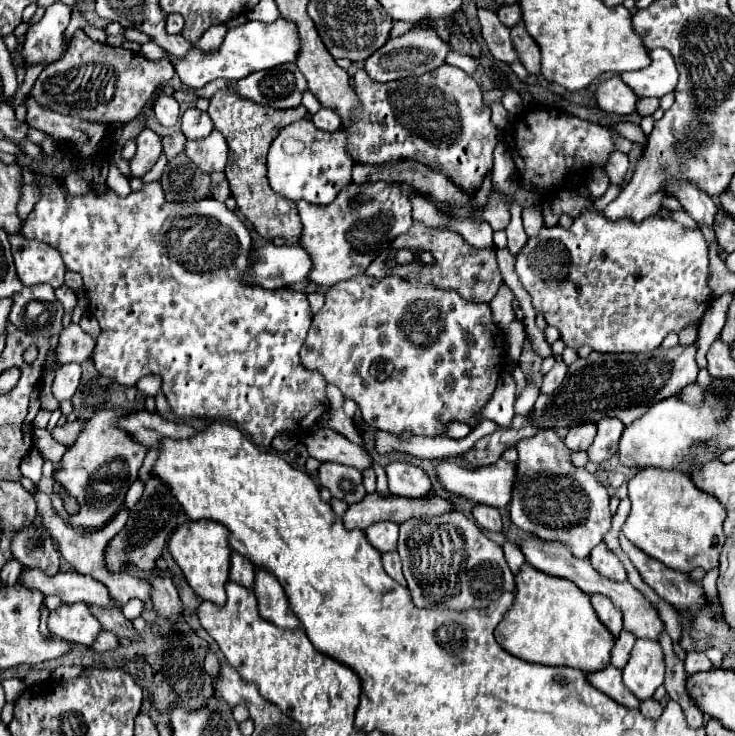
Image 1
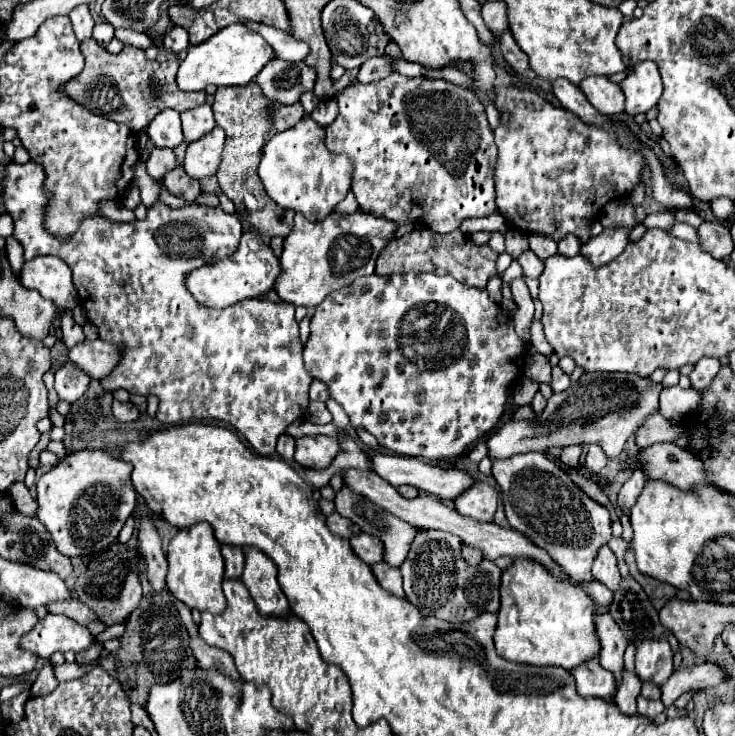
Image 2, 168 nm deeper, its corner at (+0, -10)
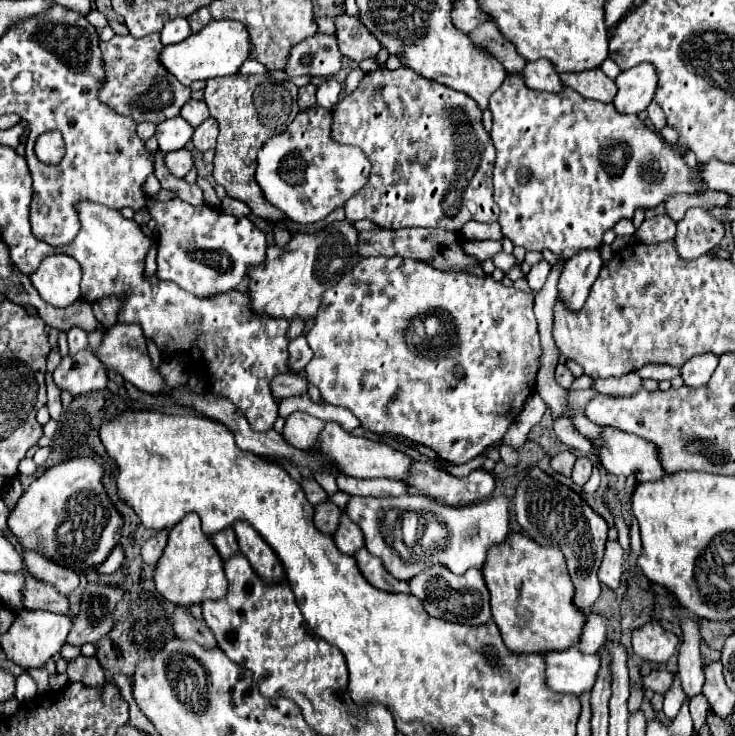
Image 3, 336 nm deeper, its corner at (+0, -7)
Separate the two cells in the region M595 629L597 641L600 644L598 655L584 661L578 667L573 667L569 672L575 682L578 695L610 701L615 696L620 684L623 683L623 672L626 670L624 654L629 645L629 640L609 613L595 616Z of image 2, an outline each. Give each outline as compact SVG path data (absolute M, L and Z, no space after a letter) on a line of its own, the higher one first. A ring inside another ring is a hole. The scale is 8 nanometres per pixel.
M609 613L595 616L595 629L598 644L600 644L597 655L600 666L610 671L616 682L617 691L623 683L623 672L626 670L624 654L629 640Z
M598 656L569 670L576 686L576 692L581 697L593 697L611 700L615 696L616 682L610 671L600 666Z

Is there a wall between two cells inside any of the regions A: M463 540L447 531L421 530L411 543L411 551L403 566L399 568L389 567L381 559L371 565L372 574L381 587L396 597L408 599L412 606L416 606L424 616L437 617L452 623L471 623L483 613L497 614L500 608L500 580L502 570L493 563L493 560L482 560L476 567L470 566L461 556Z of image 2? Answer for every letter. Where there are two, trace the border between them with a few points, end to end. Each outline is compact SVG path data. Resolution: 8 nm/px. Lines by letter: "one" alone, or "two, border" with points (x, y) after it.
A: two, border (399, 567), (402, 582), (405, 597)

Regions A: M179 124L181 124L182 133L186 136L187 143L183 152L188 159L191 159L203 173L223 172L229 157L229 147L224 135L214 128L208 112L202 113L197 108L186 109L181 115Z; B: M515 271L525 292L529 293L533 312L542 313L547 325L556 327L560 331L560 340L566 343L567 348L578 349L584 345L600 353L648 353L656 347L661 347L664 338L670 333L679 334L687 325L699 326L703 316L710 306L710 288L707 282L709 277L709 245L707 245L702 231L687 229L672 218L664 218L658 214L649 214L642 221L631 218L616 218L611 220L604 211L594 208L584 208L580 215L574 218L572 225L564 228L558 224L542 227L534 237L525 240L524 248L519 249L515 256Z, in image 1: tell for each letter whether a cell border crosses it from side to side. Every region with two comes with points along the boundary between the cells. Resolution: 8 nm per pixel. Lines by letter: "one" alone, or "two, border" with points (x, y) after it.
A: two, border (214, 129), (201, 140), (187, 140)
B: one

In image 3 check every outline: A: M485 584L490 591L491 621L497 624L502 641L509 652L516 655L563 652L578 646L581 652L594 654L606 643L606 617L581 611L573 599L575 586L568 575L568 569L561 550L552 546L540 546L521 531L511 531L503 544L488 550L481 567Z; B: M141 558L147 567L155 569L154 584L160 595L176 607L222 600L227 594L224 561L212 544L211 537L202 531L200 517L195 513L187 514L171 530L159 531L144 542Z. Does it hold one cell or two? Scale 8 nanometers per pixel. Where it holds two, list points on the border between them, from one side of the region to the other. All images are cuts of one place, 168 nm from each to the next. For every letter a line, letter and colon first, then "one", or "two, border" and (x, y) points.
A: two, border (587, 612), (583, 629), (577, 645)
B: two, border (169, 531), (161, 556), (155, 564), (155, 569)

